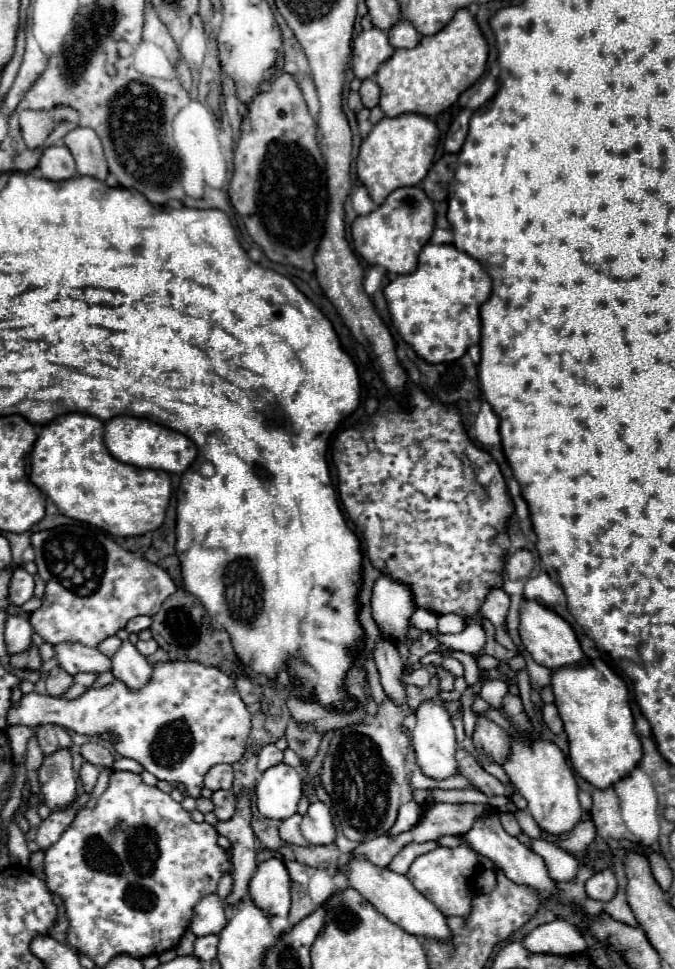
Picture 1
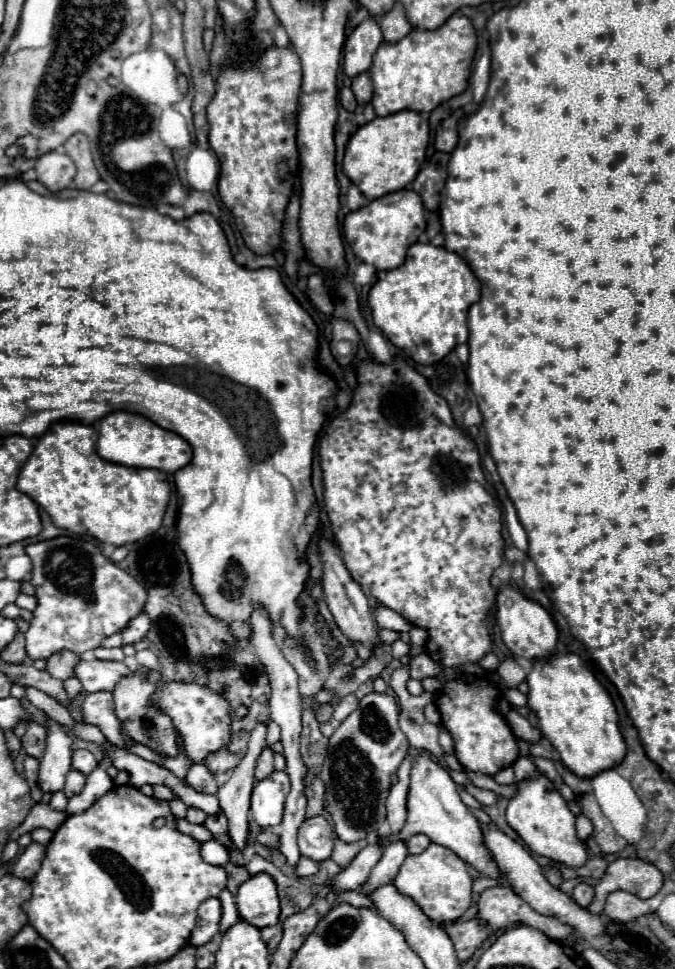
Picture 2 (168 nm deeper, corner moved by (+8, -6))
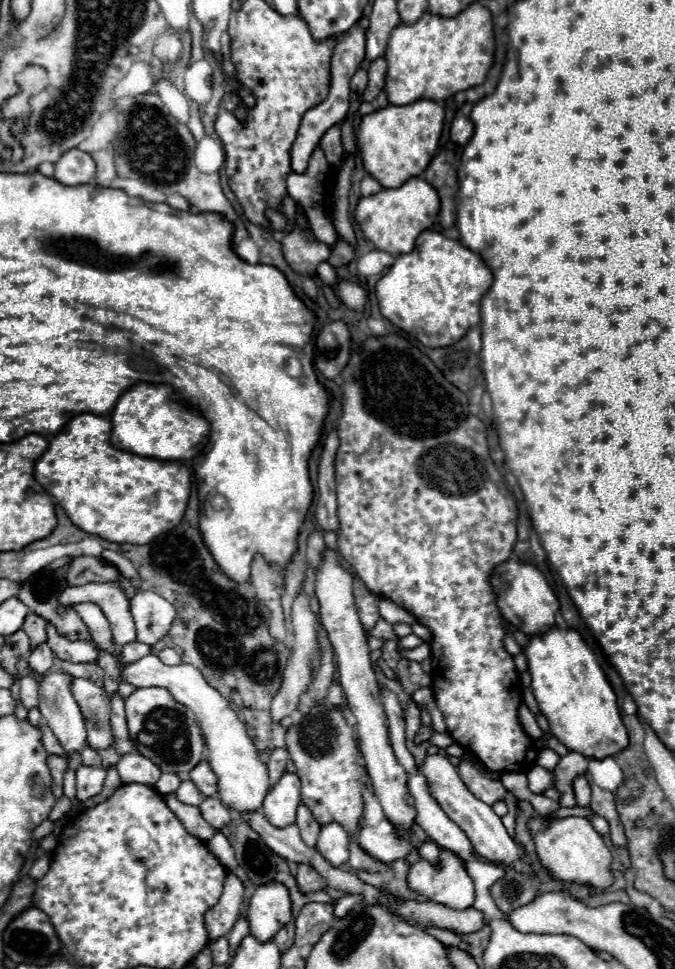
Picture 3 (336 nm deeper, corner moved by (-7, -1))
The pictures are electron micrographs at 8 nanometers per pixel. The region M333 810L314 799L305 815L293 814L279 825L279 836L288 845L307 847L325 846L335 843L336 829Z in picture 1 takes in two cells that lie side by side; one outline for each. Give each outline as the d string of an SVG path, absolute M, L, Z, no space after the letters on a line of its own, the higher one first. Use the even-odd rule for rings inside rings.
M314 799L305 815L302 815L300 829L310 845L325 846L335 843L336 829L332 818L333 810Z
M293 814L287 820L282 821L281 825L279 825L279 836L283 842L288 845L296 845L307 847L310 846L309 842L305 840L305 837L302 836L302 832L300 829L300 824L302 822L301 814Z

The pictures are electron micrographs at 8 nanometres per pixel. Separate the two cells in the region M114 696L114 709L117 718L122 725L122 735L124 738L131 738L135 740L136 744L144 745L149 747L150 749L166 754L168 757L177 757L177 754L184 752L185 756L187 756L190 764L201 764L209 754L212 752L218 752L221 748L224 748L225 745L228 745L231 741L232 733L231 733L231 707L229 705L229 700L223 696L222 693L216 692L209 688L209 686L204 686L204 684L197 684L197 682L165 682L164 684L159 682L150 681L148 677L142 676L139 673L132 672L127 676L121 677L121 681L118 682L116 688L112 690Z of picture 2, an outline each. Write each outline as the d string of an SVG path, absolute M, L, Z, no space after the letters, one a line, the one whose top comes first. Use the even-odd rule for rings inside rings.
M136 672L121 677L121 681L112 690L115 714L123 723L122 735L124 738L131 738L135 740L136 744L147 746L154 751L166 754L168 757L177 757L181 746L179 746L179 740L174 733L171 718L151 702L152 694L155 693L156 688L157 682L150 681L147 676Z
M157 682L152 704L171 718L179 746L190 764L201 764L209 754L231 741L231 707L222 693L197 682Z

